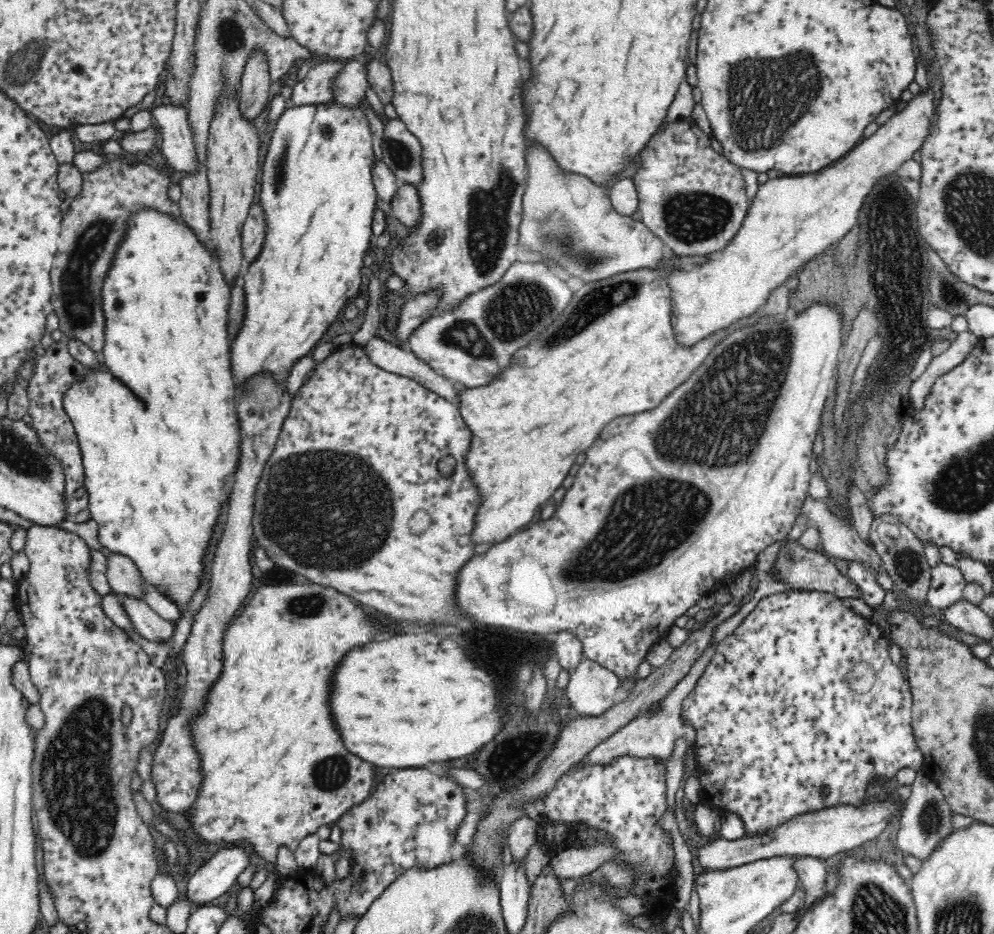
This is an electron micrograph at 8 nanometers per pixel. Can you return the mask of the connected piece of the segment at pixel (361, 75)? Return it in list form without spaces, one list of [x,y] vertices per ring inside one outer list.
[[[362,59],[346,62],[336,78],[334,101],[340,106],[360,106],[366,100],[367,72]]]

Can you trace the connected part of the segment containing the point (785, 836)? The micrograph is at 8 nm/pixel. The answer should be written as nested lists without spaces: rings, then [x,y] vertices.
[[[872,799],[860,808],[846,804],[826,808],[820,812],[814,812],[814,814],[802,814],[802,816],[796,816],[790,822],[778,826],[772,834],[750,837],[746,835],[736,841],[726,840],[724,837],[714,839],[711,843],[700,846],[696,850],[696,862],[704,870],[719,870],[720,872],[774,856],[818,857],[828,862],[838,852],[856,849],[879,836],[888,822],[896,815],[900,805],[902,803],[898,804],[892,800],[880,802]]]

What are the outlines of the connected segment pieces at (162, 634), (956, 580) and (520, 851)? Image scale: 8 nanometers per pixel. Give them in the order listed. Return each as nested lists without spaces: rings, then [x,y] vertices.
[[[114,595],[118,597],[136,632],[146,638],[146,640],[156,642],[156,644],[172,642],[175,623],[162,619],[142,600]]]
[[[941,560],[932,568],[932,585],[927,604],[932,609],[947,610],[963,599],[967,582],[959,567],[948,565]]]
[[[520,817],[507,824],[505,838],[513,860],[522,860],[528,849],[535,845],[537,823],[527,817]]]

